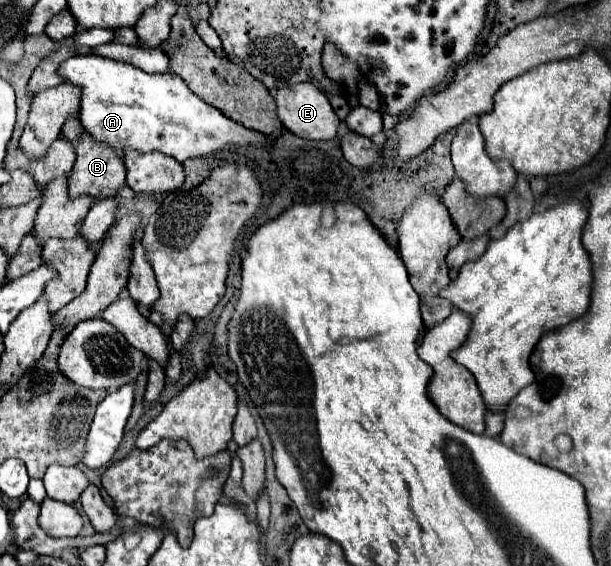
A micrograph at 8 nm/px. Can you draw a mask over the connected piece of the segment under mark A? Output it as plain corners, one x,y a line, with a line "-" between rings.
74,55
62,61
58,67
60,77
70,83
80,87
82,97
80,97
80,123
82,127
94,137
98,143
106,143
112,147
118,157
124,157
126,147
134,151
160,151
168,157
174,157
178,163
184,163
188,159
196,159
208,153
214,153
226,145
248,145
248,143
264,143
268,137
254,131
246,129
244,125
228,119
222,115
216,107
208,105
202,101
198,95
190,91
190,87
178,77
176,73
146,73
130,63
114,61
108,57
98,57
98,55

